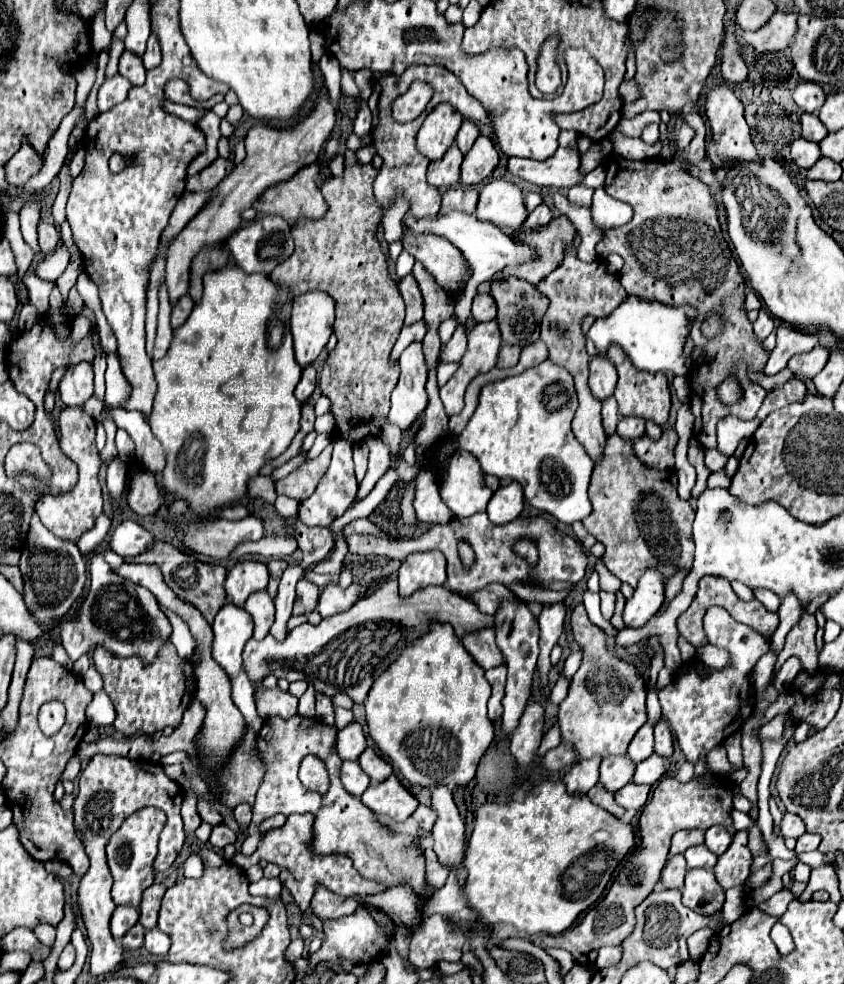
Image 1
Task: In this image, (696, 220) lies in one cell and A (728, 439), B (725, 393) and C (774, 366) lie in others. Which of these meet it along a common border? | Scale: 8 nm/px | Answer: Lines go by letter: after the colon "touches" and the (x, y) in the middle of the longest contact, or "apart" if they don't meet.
A: touches (727, 416)
B: touches (721, 384)
C: touches (765, 362)

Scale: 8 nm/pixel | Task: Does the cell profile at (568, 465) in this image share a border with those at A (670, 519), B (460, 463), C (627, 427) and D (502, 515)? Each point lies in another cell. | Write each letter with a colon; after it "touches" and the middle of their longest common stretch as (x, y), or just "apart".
A: touches (588, 495)
B: touches (474, 458)
C: apart
D: touches (521, 488)

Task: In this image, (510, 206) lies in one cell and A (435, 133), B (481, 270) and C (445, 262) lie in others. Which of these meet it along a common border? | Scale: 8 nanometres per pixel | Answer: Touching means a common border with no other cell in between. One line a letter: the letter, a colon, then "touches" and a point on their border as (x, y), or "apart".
A: apart
B: touches (491, 223)
C: apart

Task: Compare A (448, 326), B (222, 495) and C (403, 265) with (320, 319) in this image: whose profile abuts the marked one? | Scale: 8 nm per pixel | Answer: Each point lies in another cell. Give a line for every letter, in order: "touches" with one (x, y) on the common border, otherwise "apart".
A: apart
B: touches (292, 335)
C: apart

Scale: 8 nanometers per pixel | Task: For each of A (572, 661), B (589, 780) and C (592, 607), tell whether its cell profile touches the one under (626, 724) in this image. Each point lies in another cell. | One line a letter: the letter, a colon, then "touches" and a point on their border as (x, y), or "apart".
A: touches (579, 664)
B: touches (591, 757)
C: touches (591, 621)

